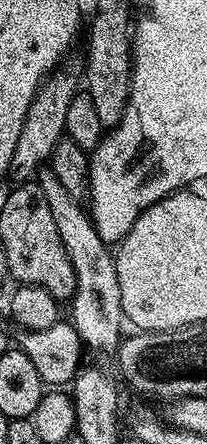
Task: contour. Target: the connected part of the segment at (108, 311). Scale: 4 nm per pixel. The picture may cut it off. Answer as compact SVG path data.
M50 169L39 172L38 182L42 193L46 193L46 201L50 201L50 213L54 217L54 225L58 225L58 237L62 237L62 245L70 257L70 263L74 265L76 292L70 300L70 322L89 348L115 352L122 342L120 330L126 327L126 320L122 309L122 289L118 289L118 269L113 248L104 243L102 237L98 237L91 214L85 208L84 211L80 208L81 200L66 193L62 181L58 181Z

